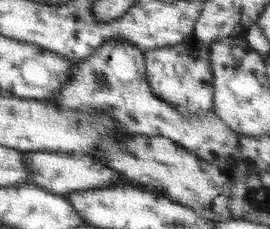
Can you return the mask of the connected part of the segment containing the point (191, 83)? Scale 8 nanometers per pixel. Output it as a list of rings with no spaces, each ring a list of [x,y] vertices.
[[[190,35],[187,41],[180,42],[172,47],[156,48],[147,51],[145,54],[146,80],[150,83],[150,91],[162,100],[170,101],[176,108],[182,107],[183,110],[195,116],[205,116],[213,111],[213,86],[212,68],[210,68],[210,48],[202,44],[196,35]]]

